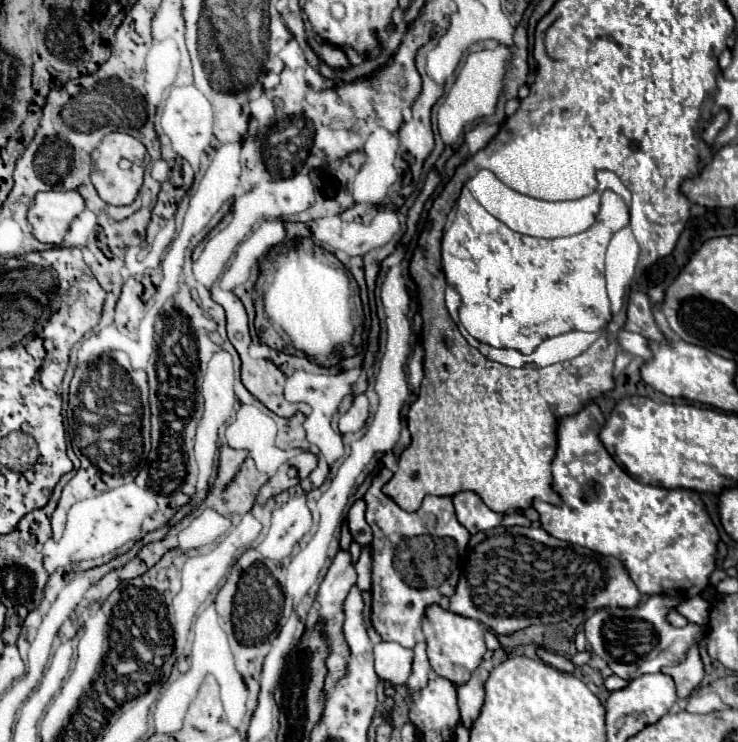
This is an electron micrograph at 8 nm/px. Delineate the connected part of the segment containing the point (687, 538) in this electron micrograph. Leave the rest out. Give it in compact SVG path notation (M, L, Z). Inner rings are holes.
M588 402L578 414L558 420L558 444L556 456L552 460L552 490L562 498L562 506L532 504L532 508L540 514L542 528L558 540L596 550L604 556L614 556L624 564L642 594L662 594L674 600L700 596L704 588L708 588L708 578L716 568L716 544L720 540L718 530L706 514L700 496L694 490L668 490L634 480L612 460L612 456L602 446L598 438L600 424L602 412L594 402ZM576 460L582 466L580 474L570 472L570 464Z

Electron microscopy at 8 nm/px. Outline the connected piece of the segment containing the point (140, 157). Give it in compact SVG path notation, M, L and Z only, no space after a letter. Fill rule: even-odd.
M112 132L112 134L104 136L104 140L92 152L92 166L94 166L92 184L104 202L114 204L114 206L134 202L134 198L142 186L144 156L146 156L146 148L134 136L122 134L122 132Z

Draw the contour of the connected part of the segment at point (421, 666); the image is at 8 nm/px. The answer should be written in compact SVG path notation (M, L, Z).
M418 642L416 648L414 648L412 674L410 674L408 682L406 682L412 696L414 696L420 688L426 686L426 682L428 682L428 672L430 672L430 666L428 666L428 658L426 658L426 644L424 644L424 642Z

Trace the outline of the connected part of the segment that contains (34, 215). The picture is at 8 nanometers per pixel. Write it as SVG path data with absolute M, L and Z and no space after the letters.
M76 190L40 192L28 210L28 222L40 242L60 244L70 222L82 212L82 208L84 198L80 198Z

